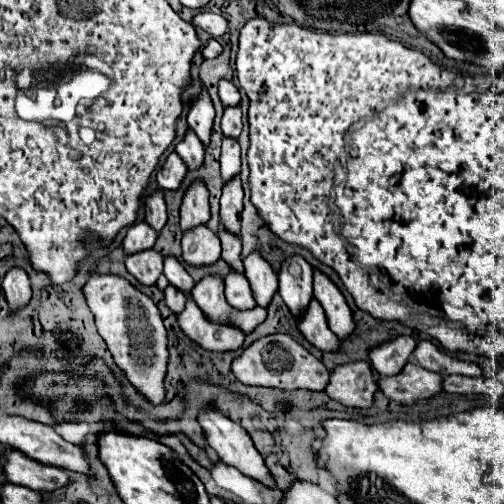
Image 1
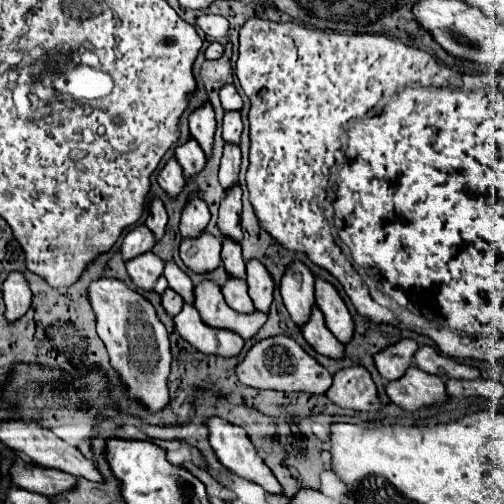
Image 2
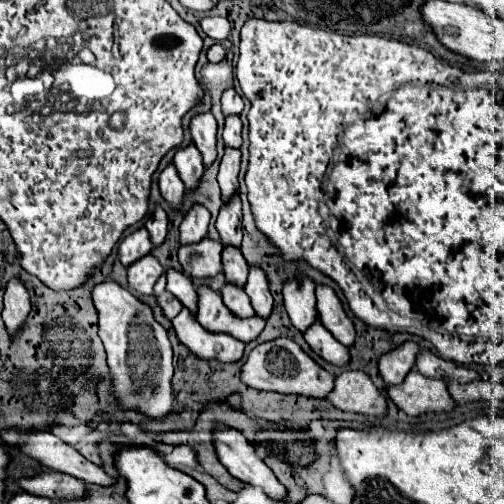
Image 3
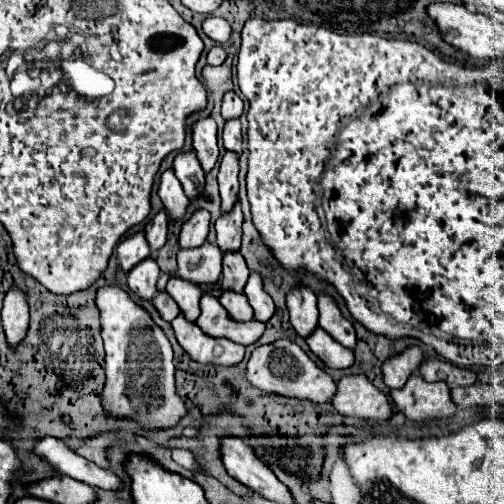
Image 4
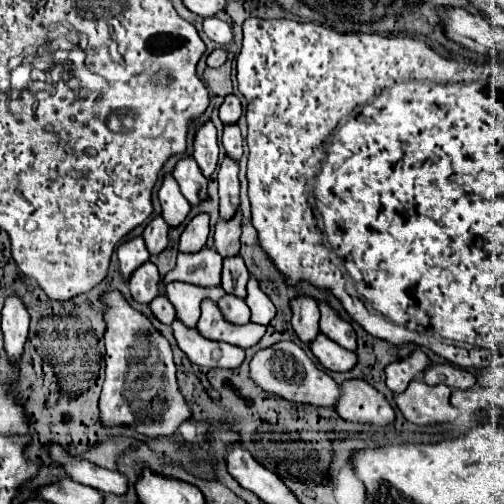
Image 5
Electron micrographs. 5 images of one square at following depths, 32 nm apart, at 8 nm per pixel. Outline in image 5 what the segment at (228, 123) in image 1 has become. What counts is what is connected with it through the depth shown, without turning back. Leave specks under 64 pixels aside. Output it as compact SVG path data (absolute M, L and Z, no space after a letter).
M232 124L232 126L226 126L224 128L224 136L222 136L222 146L226 150L226 156L240 162L242 158L242 136L240 136L240 128L238 124Z

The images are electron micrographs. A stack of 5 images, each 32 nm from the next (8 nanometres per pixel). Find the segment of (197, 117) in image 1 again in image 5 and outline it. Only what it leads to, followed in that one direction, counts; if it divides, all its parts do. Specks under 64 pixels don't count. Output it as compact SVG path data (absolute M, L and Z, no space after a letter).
M206 122L194 140L194 160L198 162L200 172L210 178L216 170L218 162L218 144L216 144L216 128L212 122Z

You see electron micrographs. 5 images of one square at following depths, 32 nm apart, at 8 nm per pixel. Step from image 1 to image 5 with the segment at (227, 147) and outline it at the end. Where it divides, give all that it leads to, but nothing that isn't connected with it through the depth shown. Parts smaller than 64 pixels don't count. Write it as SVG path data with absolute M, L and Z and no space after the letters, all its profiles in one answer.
M228 156L222 160L218 170L220 184L220 220L232 218L240 210L240 182L238 182L238 166Z

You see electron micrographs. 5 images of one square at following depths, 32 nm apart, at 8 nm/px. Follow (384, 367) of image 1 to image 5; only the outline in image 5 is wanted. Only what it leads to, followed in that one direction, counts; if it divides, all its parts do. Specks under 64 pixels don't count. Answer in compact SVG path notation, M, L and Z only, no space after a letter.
M418 348L410 354L410 358L394 362L386 366L386 386L394 392L400 394L408 388L408 384L416 378L422 378L424 370L430 366L428 356Z

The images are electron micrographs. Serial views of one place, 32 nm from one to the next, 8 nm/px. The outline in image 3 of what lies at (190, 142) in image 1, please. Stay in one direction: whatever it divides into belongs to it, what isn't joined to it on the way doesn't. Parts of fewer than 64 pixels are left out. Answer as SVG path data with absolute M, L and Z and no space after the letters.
M192 144L188 148L178 148L174 156L174 164L176 164L176 170L180 172L180 180L184 182L184 188L194 190L200 184L200 178L204 174L198 148Z

